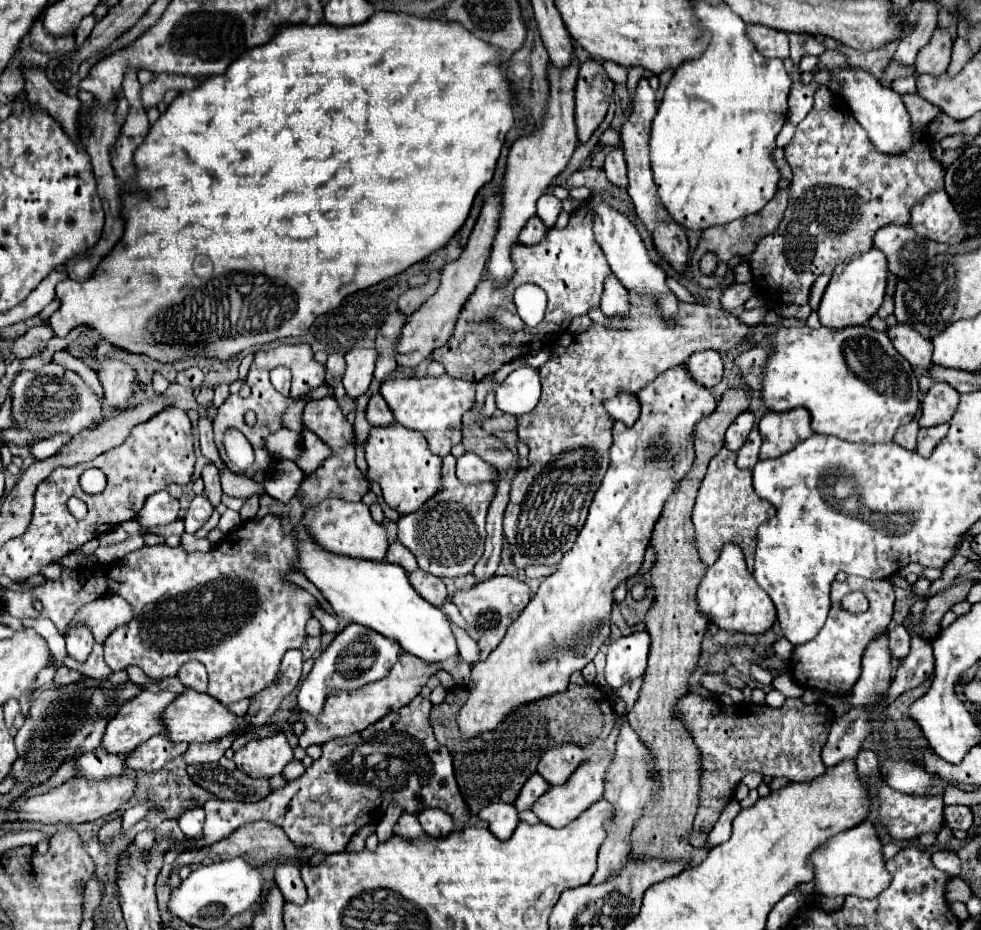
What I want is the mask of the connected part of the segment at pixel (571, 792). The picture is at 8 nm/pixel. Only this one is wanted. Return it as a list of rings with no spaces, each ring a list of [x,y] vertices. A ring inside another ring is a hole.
[[[599,749],[597,757],[585,761],[585,765],[579,765],[579,769],[569,777],[569,781],[565,785],[551,787],[545,795],[541,795],[537,799],[537,803],[531,807],[531,811],[545,825],[551,825],[557,829],[565,827],[569,821],[577,819],[585,809],[589,809],[593,803],[597,803],[603,797],[603,775],[605,775],[605,769],[609,767],[611,759],[613,759],[611,753],[607,753],[605,749]]]

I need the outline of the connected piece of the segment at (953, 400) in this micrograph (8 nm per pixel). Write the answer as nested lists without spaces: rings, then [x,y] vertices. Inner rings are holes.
[[[933,383],[933,387],[925,393],[921,403],[921,427],[935,427],[951,421],[955,409],[959,405],[959,393],[953,391],[947,383]]]

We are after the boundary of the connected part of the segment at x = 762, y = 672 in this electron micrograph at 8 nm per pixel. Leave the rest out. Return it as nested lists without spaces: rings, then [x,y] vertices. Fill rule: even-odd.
[[[753,664],[750,669],[751,676],[763,685],[770,685],[774,679],[773,672],[769,669],[763,669],[757,664]]]

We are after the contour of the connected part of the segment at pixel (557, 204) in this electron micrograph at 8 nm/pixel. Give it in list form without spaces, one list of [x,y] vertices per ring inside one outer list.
[[[545,193],[537,201],[537,217],[551,229],[557,221],[557,215],[561,213],[561,201],[553,193]]]

